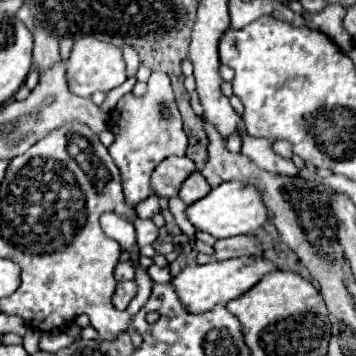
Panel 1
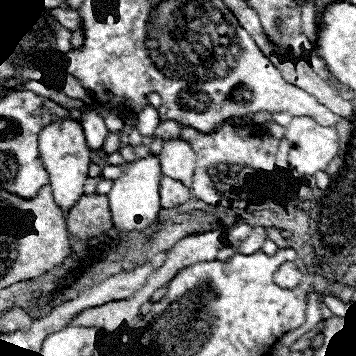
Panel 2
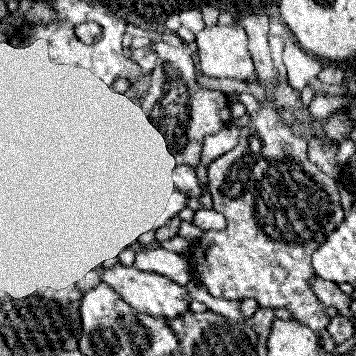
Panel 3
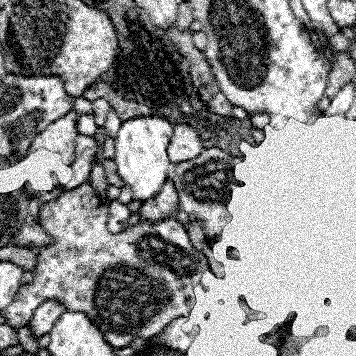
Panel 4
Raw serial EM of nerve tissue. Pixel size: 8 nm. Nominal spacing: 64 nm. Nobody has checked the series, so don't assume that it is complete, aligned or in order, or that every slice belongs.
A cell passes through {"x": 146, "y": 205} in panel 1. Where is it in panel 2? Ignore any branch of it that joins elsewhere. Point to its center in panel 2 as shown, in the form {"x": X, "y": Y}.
{"x": 172, "y": 129}

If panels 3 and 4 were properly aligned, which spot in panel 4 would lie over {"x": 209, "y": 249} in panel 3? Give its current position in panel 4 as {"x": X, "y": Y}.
{"x": 92, "y": 211}

